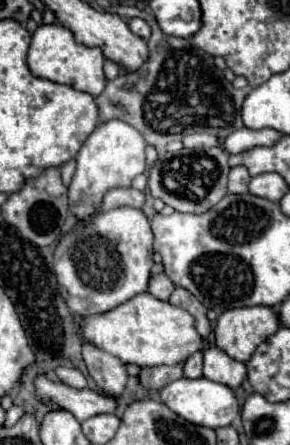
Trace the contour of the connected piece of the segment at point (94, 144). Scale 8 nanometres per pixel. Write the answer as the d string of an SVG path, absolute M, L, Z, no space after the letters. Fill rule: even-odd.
M112 119L108 123L100 123L94 133L84 141L82 149L76 155L76 173L68 187L70 197L70 211L76 215L78 221L86 221L94 217L102 209L102 199L106 191L114 187L130 187L132 179L144 173L144 137L132 125Z

